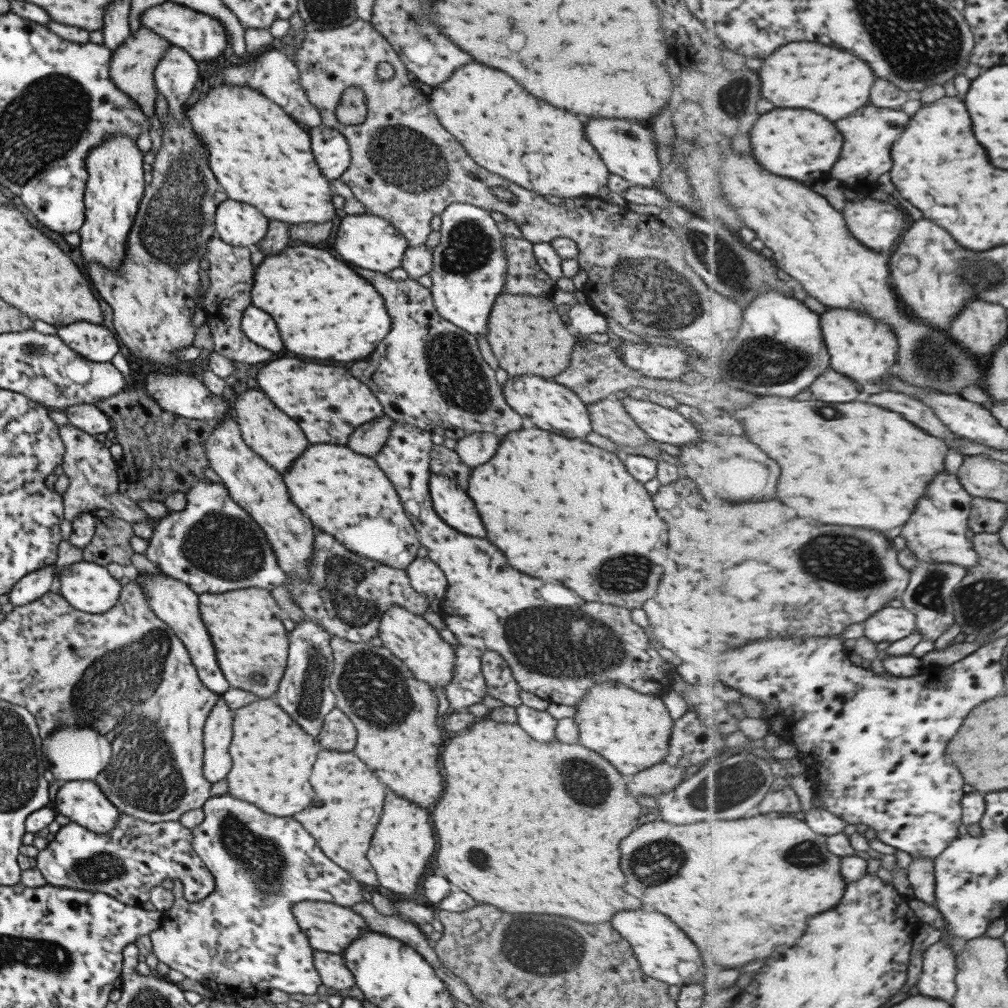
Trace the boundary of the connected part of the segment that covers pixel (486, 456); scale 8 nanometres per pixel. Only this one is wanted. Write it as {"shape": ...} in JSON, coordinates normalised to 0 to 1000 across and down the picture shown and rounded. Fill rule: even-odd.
{"shape":[[[468,429],[453,438],[451,447],[460,460],[472,464],[484,458],[494,444],[494,435],[486,429]]]}

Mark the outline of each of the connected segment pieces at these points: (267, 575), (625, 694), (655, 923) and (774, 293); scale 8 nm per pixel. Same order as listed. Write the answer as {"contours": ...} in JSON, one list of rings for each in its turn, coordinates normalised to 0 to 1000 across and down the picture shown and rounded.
{"contours":[[[[198,475],[184,490],[186,501],[183,506],[169,507],[167,512],[156,516],[151,534],[147,537],[145,554],[151,557],[160,568],[183,577],[191,587],[222,588],[242,583],[258,583],[270,586],[283,579],[285,571],[278,563],[276,555],[270,548],[270,543],[260,527],[260,524],[248,513],[227,491],[226,485],[220,479]]],[[[593,678],[578,688],[578,693],[569,702],[574,737],[596,748],[622,773],[657,757],[663,748],[669,714],[653,689],[637,688],[619,678]]],[[[623,903],[607,909],[605,917],[626,937],[626,941],[641,968],[673,978],[698,972],[698,954],[694,950],[694,944],[685,935],[685,931],[667,913],[663,913],[663,909],[655,905]]],[[[768,287],[726,312],[731,321],[728,331],[722,333],[720,347],[713,352],[692,352],[700,382],[723,381],[758,393],[790,393],[825,363],[814,313],[792,296]]]]}

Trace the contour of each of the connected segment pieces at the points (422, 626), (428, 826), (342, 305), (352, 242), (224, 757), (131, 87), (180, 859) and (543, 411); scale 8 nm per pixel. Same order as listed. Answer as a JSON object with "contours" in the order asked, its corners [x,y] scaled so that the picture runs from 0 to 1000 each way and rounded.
{"contours":[[[[395,600],[381,607],[376,620],[376,632],[380,635],[379,642],[385,643],[390,651],[397,653],[410,667],[412,674],[425,678],[429,685],[432,682],[438,682],[438,685],[442,683],[450,670],[452,655],[450,641],[438,634],[435,626],[420,612]]],[[[385,786],[381,796],[381,808],[377,819],[371,825],[369,839],[365,843],[365,853],[375,868],[376,878],[391,887],[411,889],[417,883],[419,869],[423,865],[427,849],[433,845],[434,830],[431,829],[427,810],[421,802]]],[[[286,244],[284,248],[263,255],[253,268],[249,303],[266,310],[274,317],[282,343],[292,351],[345,359],[344,363],[347,357],[359,357],[367,353],[388,328],[388,315],[383,310],[379,294],[371,288],[371,284],[323,248],[308,244]]],[[[365,211],[339,214],[339,216],[341,218],[337,220],[337,228],[331,236],[331,246],[341,258],[376,271],[387,270],[398,265],[401,251],[406,244],[403,236],[390,222],[377,214]]],[[[220,688],[210,701],[201,722],[202,770],[212,778],[224,772],[230,760],[230,752],[226,748],[230,734],[230,718],[233,705],[228,704]]],[[[140,26],[135,32],[129,33],[129,36],[123,40],[123,44],[119,48],[115,48],[113,52],[110,52],[109,80],[119,90],[129,95],[129,98],[137,102],[143,114],[148,118],[154,115],[156,87],[153,80],[153,69],[155,69],[157,60],[165,54],[167,48],[169,48],[167,41]]],[[[120,807],[114,820],[103,827],[88,824],[80,817],[71,815],[60,820],[55,831],[37,847],[35,859],[41,863],[48,878],[102,885],[131,900],[141,900],[147,895],[151,881],[160,878],[165,871],[180,878],[180,888],[185,893],[194,895],[204,891],[213,882],[213,873],[191,843],[190,834],[190,822],[181,819],[177,814],[151,817]]],[[[510,373],[502,377],[498,387],[500,387],[502,399],[510,405],[510,409],[526,415],[538,427],[552,429],[563,435],[577,435],[577,433],[583,433],[588,427],[585,423],[584,411],[581,409],[582,402],[579,403],[575,394],[558,381],[544,379],[536,373]]]]}

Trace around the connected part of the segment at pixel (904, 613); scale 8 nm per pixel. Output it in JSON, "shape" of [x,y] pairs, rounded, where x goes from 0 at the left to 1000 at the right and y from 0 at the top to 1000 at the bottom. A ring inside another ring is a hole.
{"shape":[[[880,601],[859,617],[858,631],[868,638],[888,638],[907,630],[912,623],[912,612],[898,601]]]}

